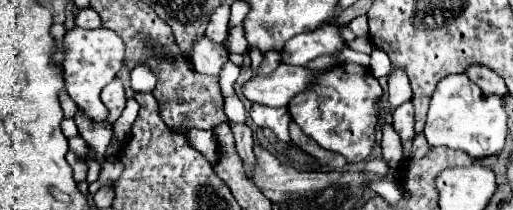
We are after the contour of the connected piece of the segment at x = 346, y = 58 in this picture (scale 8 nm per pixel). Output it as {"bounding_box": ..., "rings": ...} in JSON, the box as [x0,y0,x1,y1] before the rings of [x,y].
{"bounding_box":[280,26,370,66],"rings":[[[320,26],[312,32],[298,34],[286,42],[280,56],[284,64],[304,66],[322,54],[338,54],[340,62],[354,62],[360,66],[370,64],[370,56],[346,48],[346,42],[338,34],[338,26]]]}

